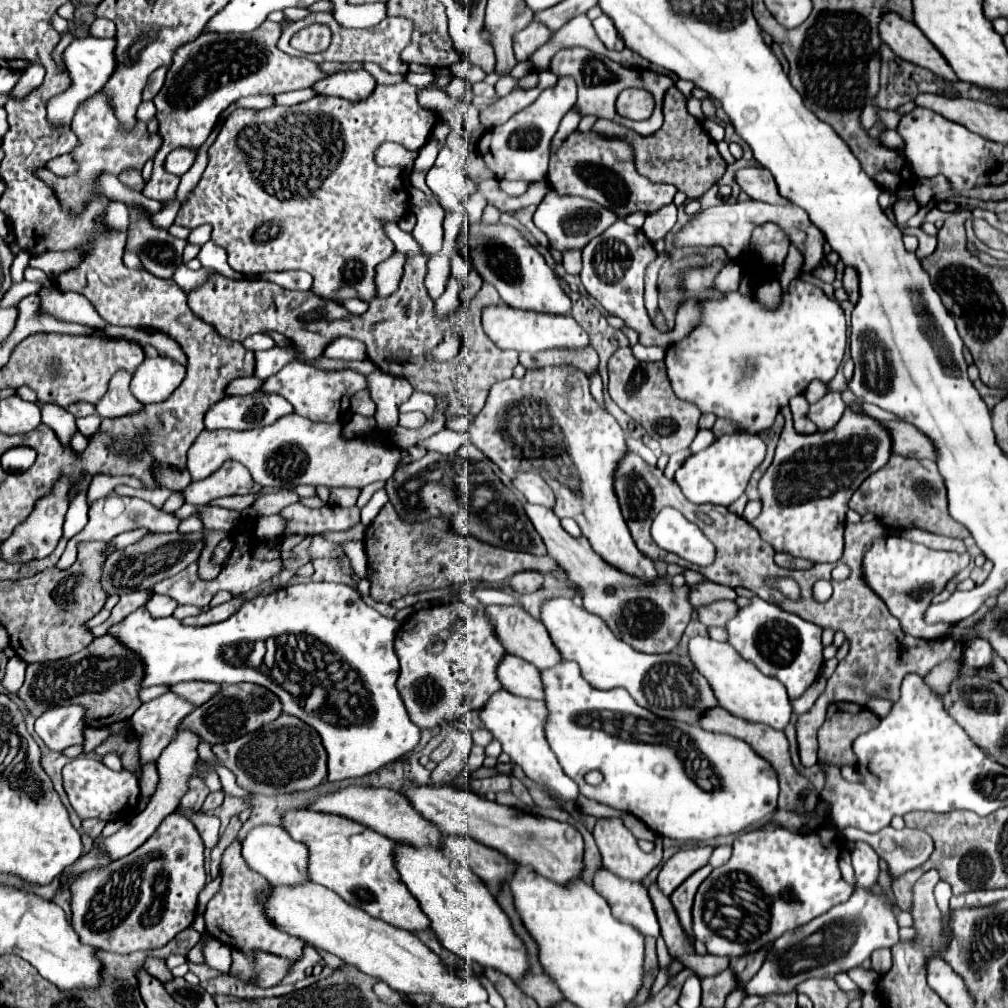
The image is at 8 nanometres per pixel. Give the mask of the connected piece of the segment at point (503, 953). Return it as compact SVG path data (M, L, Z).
M396 842L394 846L394 864L402 882L418 900L420 910L430 918L430 928L444 948L466 962L496 968L512 980L522 978L528 972L528 954L522 940L518 940L510 928L510 920L504 916L492 892L474 876L474 872L470 872L470 868L450 862L434 846L418 848L402 842Z

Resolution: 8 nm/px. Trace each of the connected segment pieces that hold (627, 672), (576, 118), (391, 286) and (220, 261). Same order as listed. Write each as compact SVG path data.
M570 598L546 600L540 606L540 620L564 660L578 662L582 676L600 690L624 688L638 706L670 720L698 724L698 716L718 702L706 678L690 664L686 654L642 654L616 638L596 614L576 606Z
M574 106L574 108L562 118L562 124L560 124L560 128L558 128L558 132L556 132L554 140L552 140L552 152L576 130L578 122L580 122L580 114L578 114L578 110L576 110L576 106Z
M394 252L394 256L386 262L382 262L378 266L378 274L376 274L376 296L378 298L386 298L390 296L402 278L402 266L404 266L406 256L400 252Z
M206 242L206 244L200 248L200 252L198 252L198 256L196 256L196 258L202 262L202 266L216 268L216 270L218 270L218 272L222 272L224 276L236 278L236 276L234 276L234 272L232 272L232 268L228 268L226 252L224 252L220 246L214 246L212 242Z

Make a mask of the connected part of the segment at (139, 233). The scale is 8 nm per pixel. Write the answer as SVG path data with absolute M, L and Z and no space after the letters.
M130 206L128 248L140 256L146 272L158 278L172 278L174 270L182 264L182 250L186 240L178 240L168 230L158 230L150 224L150 218L138 218L138 206Z

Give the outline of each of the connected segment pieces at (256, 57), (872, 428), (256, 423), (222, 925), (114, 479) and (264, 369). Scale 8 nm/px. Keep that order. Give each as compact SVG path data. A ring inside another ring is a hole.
M266 20L260 28L248 34L210 34L198 36L194 42L180 46L174 54L174 62L166 74L166 82L158 96L154 98L156 104L156 118L160 122L160 136L162 148L154 156L152 178L144 186L142 194L154 198L158 202L172 200L176 196L176 188L180 184L178 176L172 176L164 170L166 156L176 148L190 148L198 150L204 140L210 136L212 128L216 126L218 116L234 102L254 94L282 94L290 90L310 88L316 82L328 78L330 74L320 70L316 62L308 58L296 58L280 52L276 48L278 38L282 36L282 24L274 24ZM200 50L200 66L192 66L192 54Z
M782 408L782 414L786 424L776 446L776 456L758 482L762 512L754 520L754 528L758 528L762 540L772 544L776 552L790 554L792 558L804 558L814 564L838 562L844 552L844 522L848 512L848 500L872 472L886 464L886 460L890 458L890 438L874 418L854 414L848 408L842 420L832 430L814 434L798 434L792 428L790 408Z
M254 392L248 396L222 398L206 414L206 430L252 430L262 428L294 410L282 396Z
M234 840L222 856L222 886L220 886L218 894L208 902L208 908L206 908L206 914L204 914L206 930L216 940L220 940L222 944L238 948L246 954L252 954L252 952L260 950L260 952L268 952L268 954L286 958L292 964L296 964L302 958L304 942L296 936L280 932L278 928L274 928L266 920L264 912L262 912L262 906L256 902L256 894L260 890L266 890L268 884L262 876L256 876L254 872L248 870L248 866L246 866L246 862L240 854L240 848L242 848L240 842Z
M94 476L90 490L88 490L88 504L92 504L98 498L108 496L120 484L126 484L130 488L146 488L142 484L142 480L138 480L134 476Z
M270 348L264 352L256 352L256 368L254 368L254 376L260 380L266 380L270 376L274 376L280 368L284 368L288 362L296 360L296 350L290 348Z

